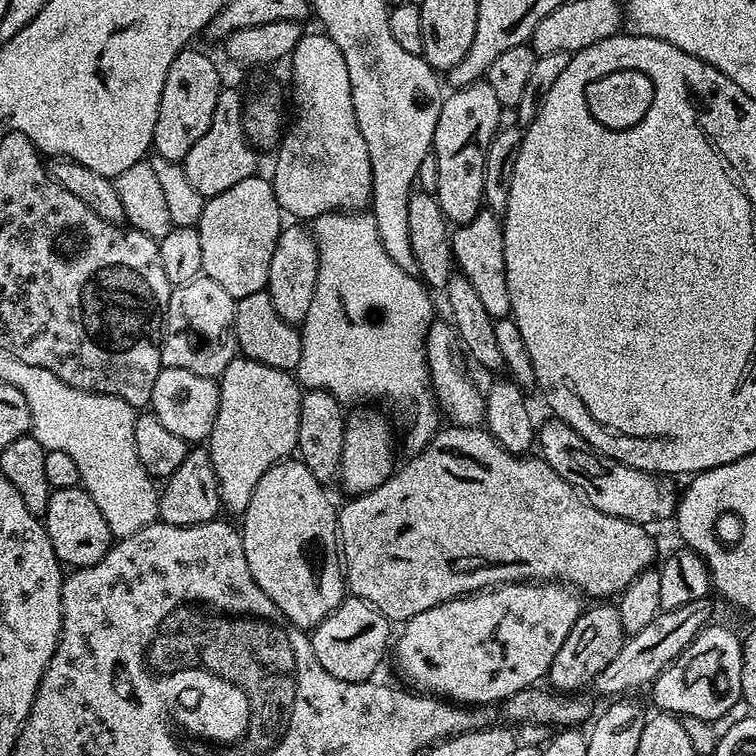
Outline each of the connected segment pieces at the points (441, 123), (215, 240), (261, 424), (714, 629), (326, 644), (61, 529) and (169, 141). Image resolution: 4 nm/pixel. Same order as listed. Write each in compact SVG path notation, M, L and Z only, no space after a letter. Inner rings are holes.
M487 82L467 84L464 88L449 91L440 101L440 113L438 114L438 126L434 126L434 142L431 155L436 156L436 188L434 195L444 217L449 225L459 226L470 222L482 211L484 204L484 187L482 186L482 174L486 166L486 150L494 138L496 129L501 127L500 112L502 105L498 98L494 98L494 90L490 90Z
M257 174L242 178L230 190L207 197L198 223L202 238L203 275L208 276L226 294L235 300L246 298L246 294L258 294L268 286L270 258L274 258L274 246L280 237L282 213L278 198L274 198L271 179Z
M243 358L232 360L218 377L218 383L218 418L214 418L206 447L214 462L223 511L242 514L250 506L250 494L254 494L262 474L297 451L302 388L292 372Z
M709 623L707 628L703 628L692 639L690 646L686 646L686 650L682 650L682 654L678 654L678 658L674 658L674 662L670 662L670 666L666 666L666 670L662 670L662 674L652 681L650 693L657 709L669 714L720 722L736 703L741 703L742 640L726 625L716 623Z
M349 595L317 628L311 629L314 658L318 658L334 678L342 678L342 682L372 680L376 667L384 660L384 651L390 648L388 628L390 621L373 604Z
M80 486L53 491L42 523L61 565L73 569L94 566L114 543L110 526L106 526L106 518L102 518L102 510L98 510L94 498Z
M189 46L170 62L170 74L162 86L162 102L158 106L158 122L154 122L152 148L155 155L164 159L183 162L186 154L206 130L210 130L210 118L214 118L214 106L222 87L216 64L204 52L195 52Z

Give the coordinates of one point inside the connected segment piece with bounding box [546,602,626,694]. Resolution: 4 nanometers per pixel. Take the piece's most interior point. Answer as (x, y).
(598, 635)

